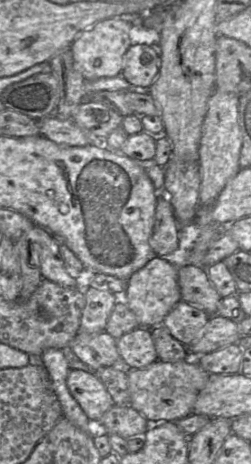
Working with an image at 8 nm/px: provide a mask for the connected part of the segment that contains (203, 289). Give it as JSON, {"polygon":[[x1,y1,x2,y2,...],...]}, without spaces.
{"polygon":[[185,264,178,268,181,300,209,315,217,314,222,297,209,280,206,268]]}

